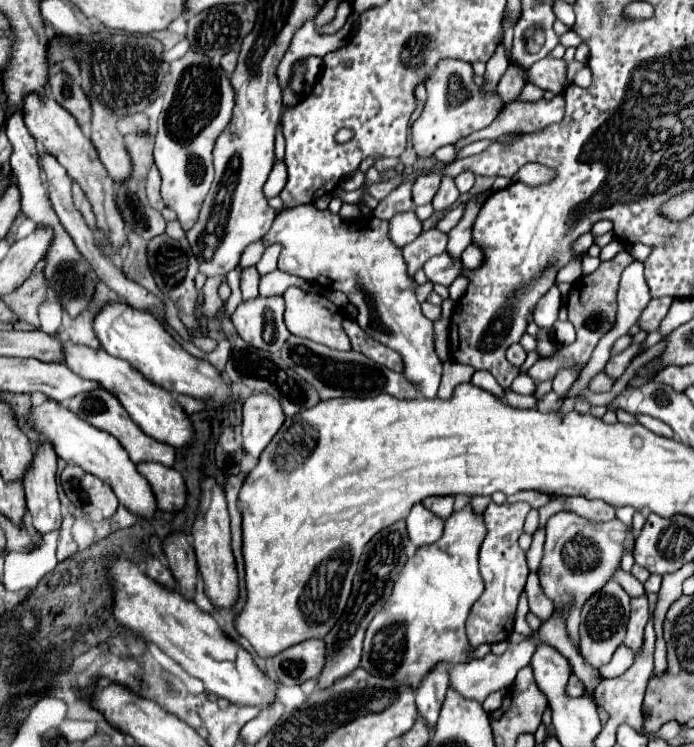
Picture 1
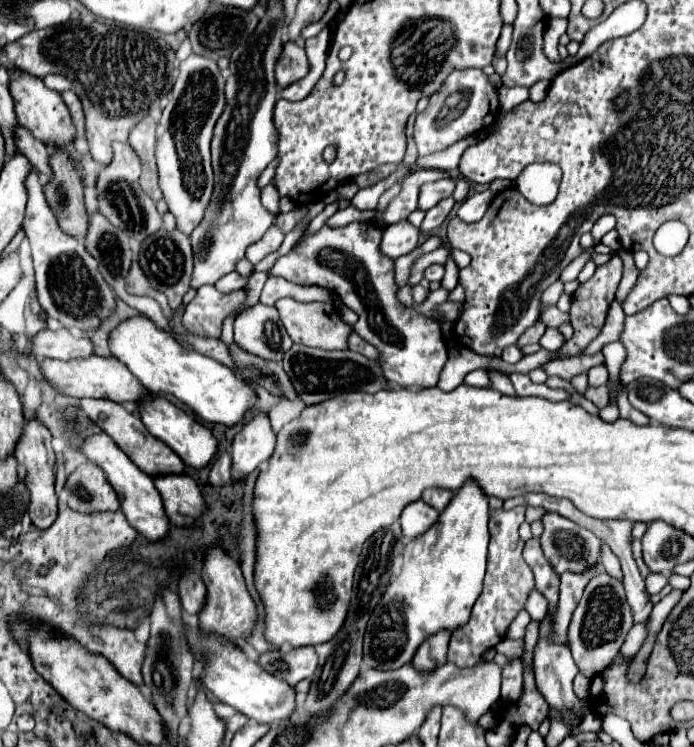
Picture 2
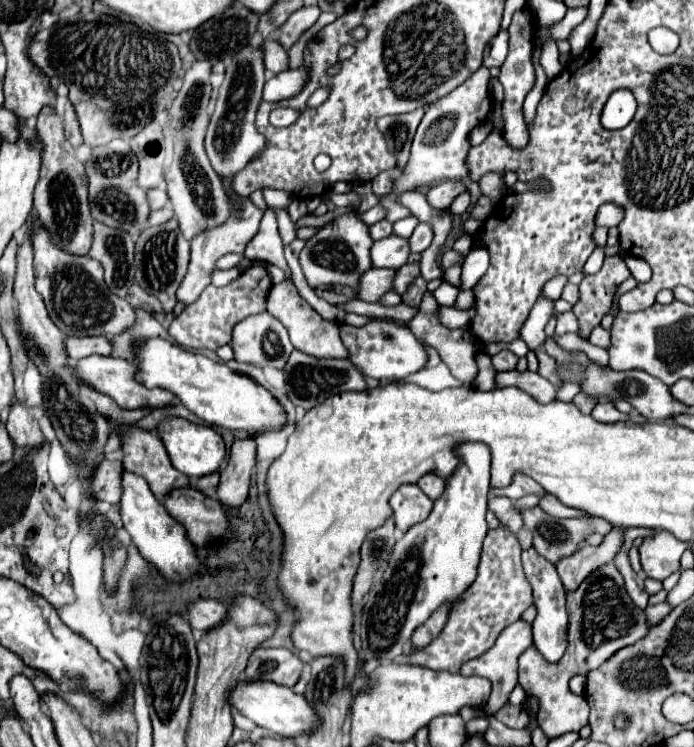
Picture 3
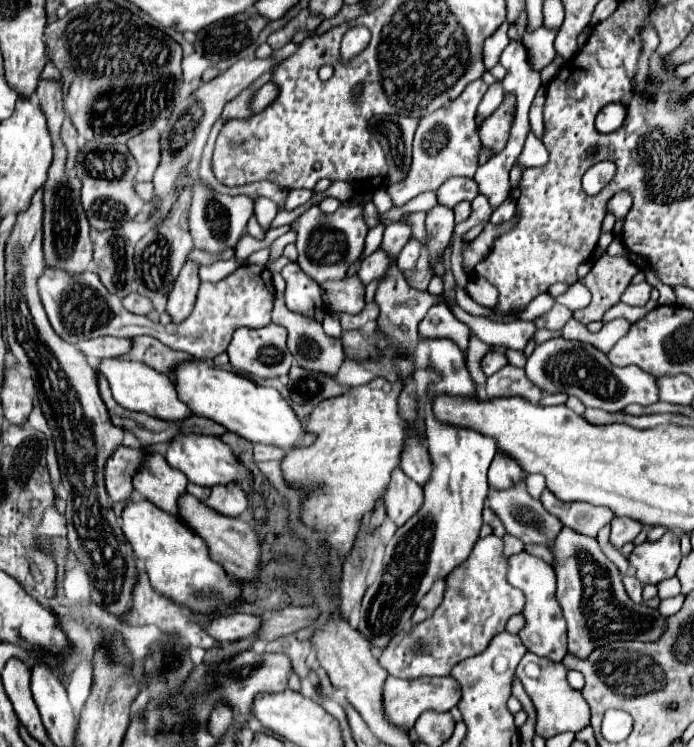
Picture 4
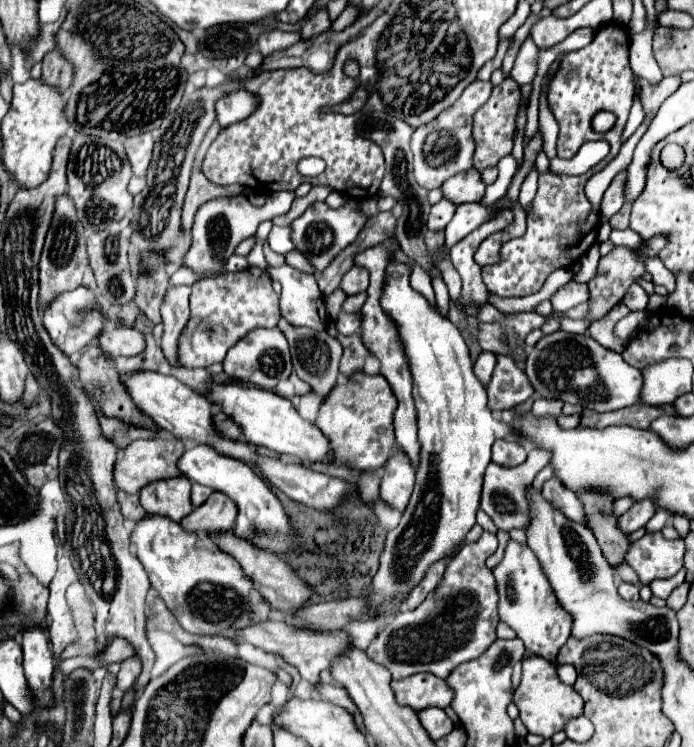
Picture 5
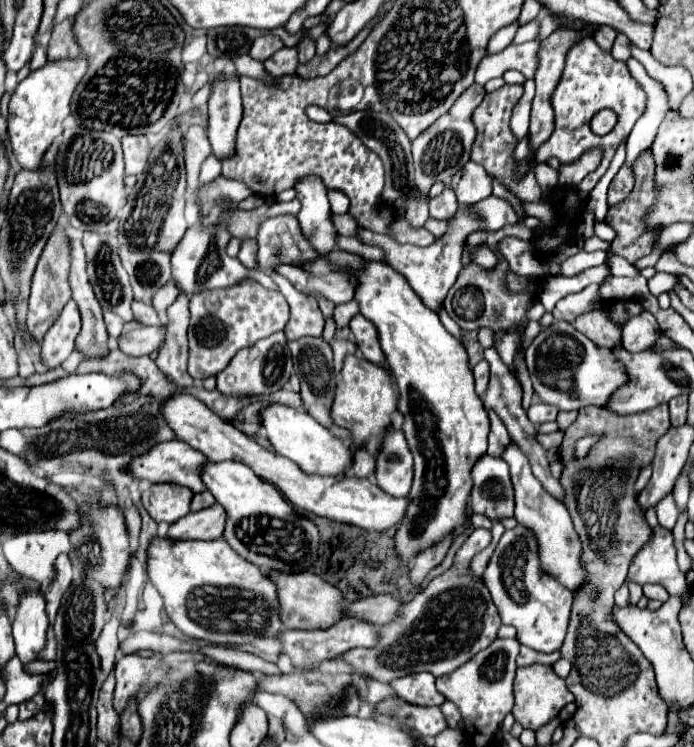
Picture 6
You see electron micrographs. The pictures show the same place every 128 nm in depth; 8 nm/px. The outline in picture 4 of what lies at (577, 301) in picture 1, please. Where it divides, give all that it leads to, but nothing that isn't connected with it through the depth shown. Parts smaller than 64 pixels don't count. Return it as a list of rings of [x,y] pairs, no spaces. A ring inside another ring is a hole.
[[[602,256],[598,262],[594,262],[588,276],[582,278],[582,284],[592,292],[592,302],[586,308],[576,310],[574,318],[582,324],[602,320],[604,312],[620,302],[620,296],[636,274],[638,268],[628,258]]]

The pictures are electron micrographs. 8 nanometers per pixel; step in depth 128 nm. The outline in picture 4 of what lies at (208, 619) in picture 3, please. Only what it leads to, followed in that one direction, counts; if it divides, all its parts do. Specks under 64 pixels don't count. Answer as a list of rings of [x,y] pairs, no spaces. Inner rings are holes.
[[[236,612],[236,614],[214,618],[208,624],[206,632],[210,636],[214,636],[218,642],[226,644],[226,642],[236,642],[242,638],[248,638],[248,636],[256,636],[258,628],[260,628],[260,616]]]

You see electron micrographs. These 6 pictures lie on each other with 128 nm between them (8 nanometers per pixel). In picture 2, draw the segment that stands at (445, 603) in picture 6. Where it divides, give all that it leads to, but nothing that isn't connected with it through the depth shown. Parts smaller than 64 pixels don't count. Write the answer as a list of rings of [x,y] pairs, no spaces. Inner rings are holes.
[[[516,506],[512,510],[492,510],[490,516],[490,546],[488,546],[488,570],[484,578],[482,594],[478,596],[468,624],[456,628],[448,646],[448,662],[458,668],[472,668],[478,664],[482,654],[504,640],[506,628],[524,610],[524,604],[534,590],[534,576],[522,558],[524,540],[518,536],[518,526],[524,522],[526,506]]]

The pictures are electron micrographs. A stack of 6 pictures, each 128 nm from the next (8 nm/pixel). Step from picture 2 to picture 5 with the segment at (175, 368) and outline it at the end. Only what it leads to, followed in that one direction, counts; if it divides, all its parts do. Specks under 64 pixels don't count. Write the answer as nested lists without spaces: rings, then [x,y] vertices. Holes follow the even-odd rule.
[[[234,382],[230,384],[214,384],[210,388],[212,402],[222,408],[230,418],[234,418],[236,424],[240,424],[244,438],[254,444],[254,446],[266,446],[278,454],[290,454],[300,460],[308,462],[324,462],[326,458],[332,456],[330,442],[328,438],[316,428],[316,424],[304,420],[298,410],[292,406],[290,400],[268,392],[260,388],[242,388]]]

